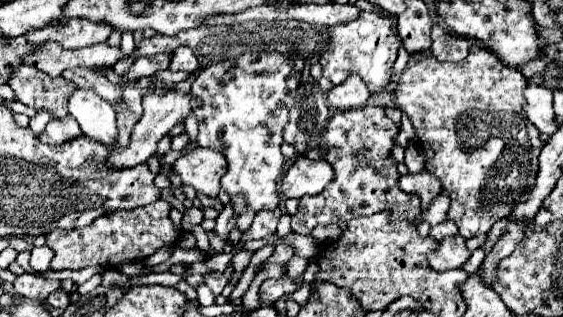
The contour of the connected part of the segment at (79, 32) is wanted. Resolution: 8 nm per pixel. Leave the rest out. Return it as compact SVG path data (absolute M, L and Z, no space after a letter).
M73 18L73 22L63 24L61 28L45 28L51 34L47 34L49 40L55 40L61 44L61 48L83 48L83 46L93 46L101 44L109 38L113 32L111 26L97 26L95 22L85 22L83 18Z

